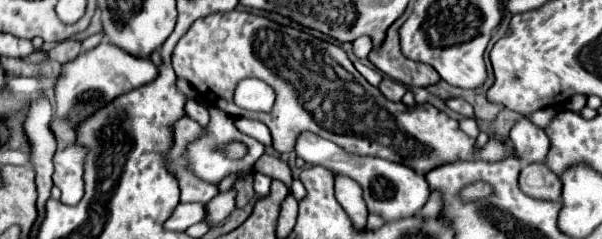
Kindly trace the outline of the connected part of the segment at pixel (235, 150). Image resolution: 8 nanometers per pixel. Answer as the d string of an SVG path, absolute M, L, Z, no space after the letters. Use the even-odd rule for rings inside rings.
M239 141L226 144L220 150L231 159L240 159L247 153L247 147Z

